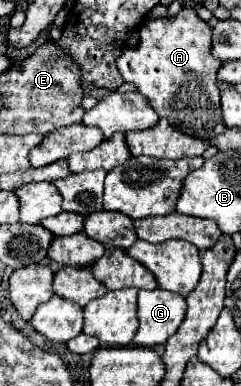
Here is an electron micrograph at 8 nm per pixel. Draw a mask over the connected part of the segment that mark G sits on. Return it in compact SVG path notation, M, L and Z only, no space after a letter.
M157 287L153 291L139 291L137 309L139 329L133 343L141 347L163 345L185 317L185 299Z

